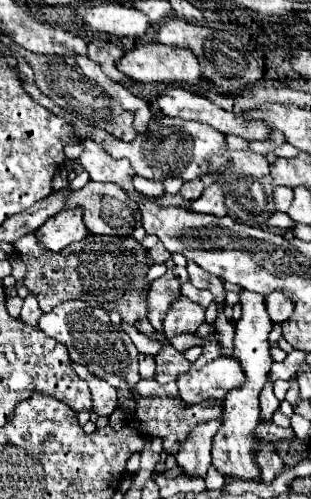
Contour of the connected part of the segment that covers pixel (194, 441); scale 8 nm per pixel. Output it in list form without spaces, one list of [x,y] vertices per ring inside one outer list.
[[[222,419],[206,421],[198,425],[188,435],[186,443],[182,443],[180,451],[174,455],[176,465],[182,469],[186,477],[202,477],[202,479],[206,477],[206,471],[212,465],[212,457],[210,457],[212,437],[220,425],[222,425]]]

